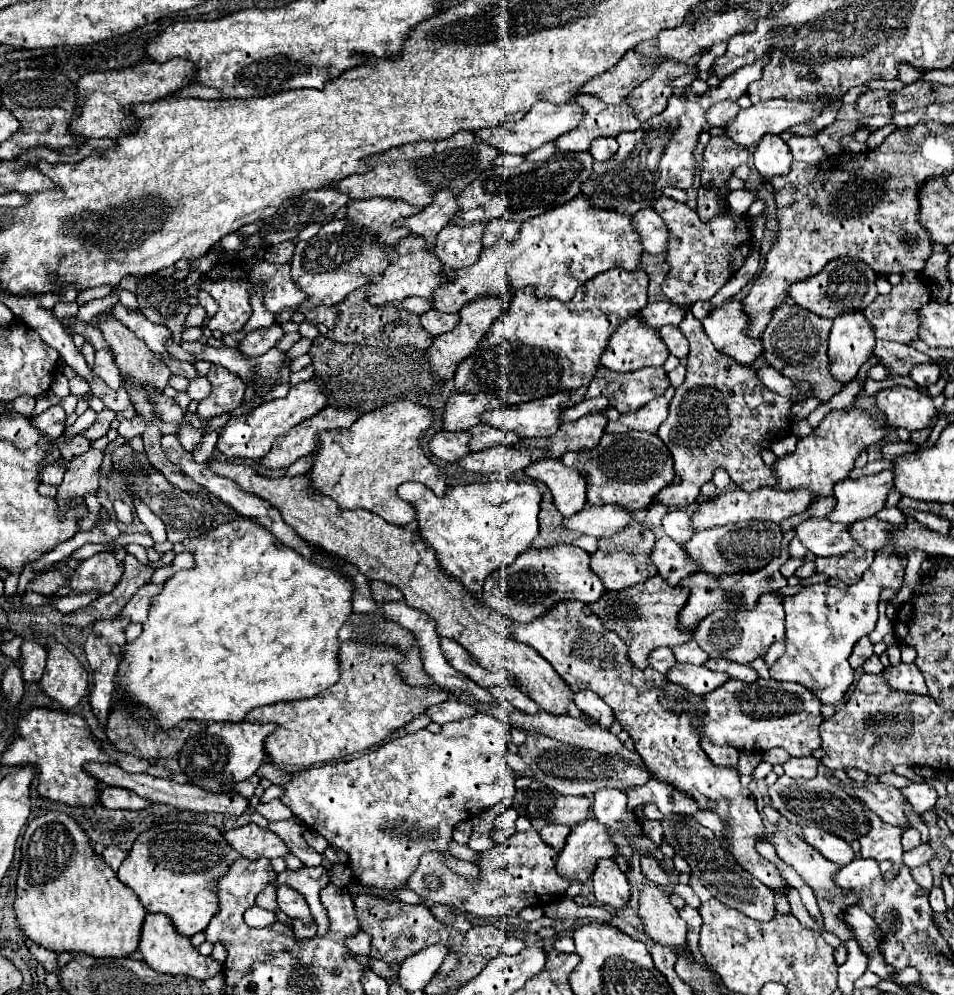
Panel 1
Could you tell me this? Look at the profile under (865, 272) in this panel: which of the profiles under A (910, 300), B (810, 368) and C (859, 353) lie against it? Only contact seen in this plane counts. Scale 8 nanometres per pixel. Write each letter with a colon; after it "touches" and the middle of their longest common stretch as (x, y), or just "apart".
A: touches (870, 303)
B: touches (810, 310)
C: touches (848, 313)

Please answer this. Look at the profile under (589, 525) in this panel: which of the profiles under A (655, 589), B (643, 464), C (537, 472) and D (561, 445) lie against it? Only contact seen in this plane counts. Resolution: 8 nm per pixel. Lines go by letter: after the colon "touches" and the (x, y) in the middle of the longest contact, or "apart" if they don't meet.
A: apart
B: touches (615, 505)
C: touches (578, 511)
D: apart

